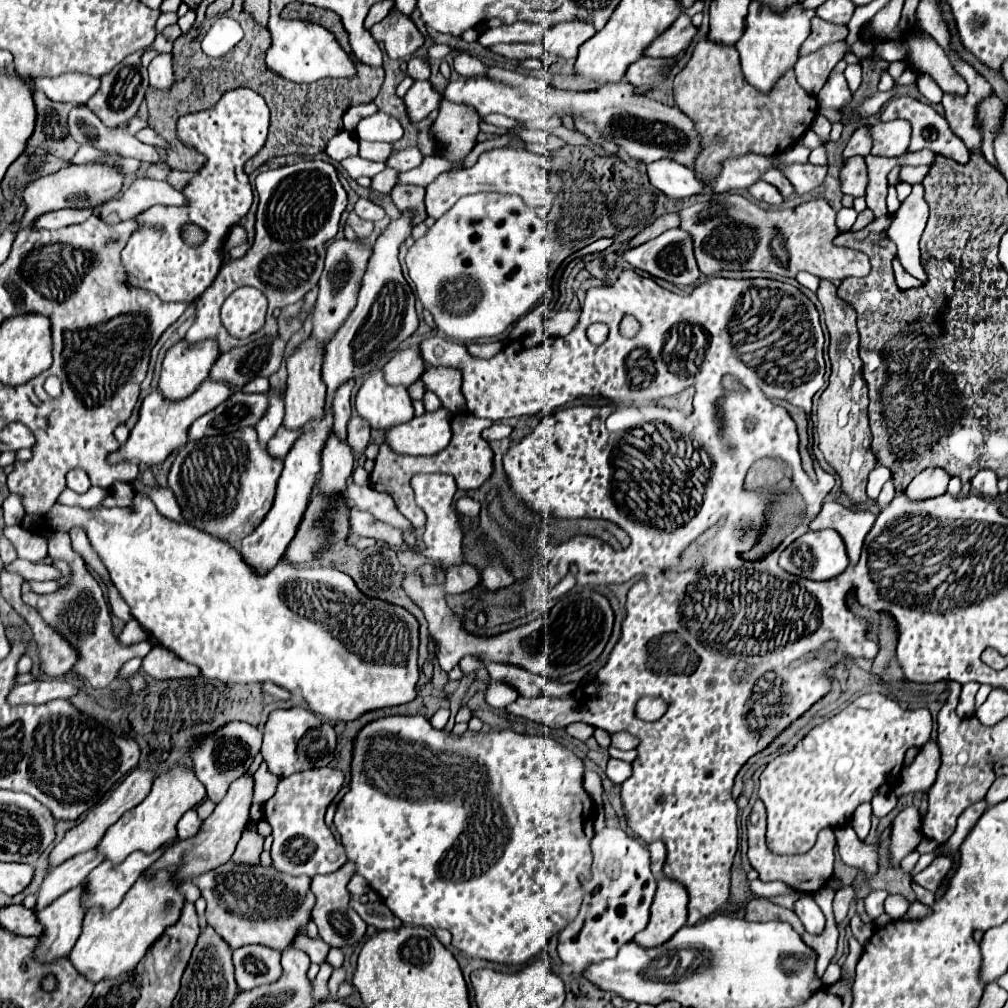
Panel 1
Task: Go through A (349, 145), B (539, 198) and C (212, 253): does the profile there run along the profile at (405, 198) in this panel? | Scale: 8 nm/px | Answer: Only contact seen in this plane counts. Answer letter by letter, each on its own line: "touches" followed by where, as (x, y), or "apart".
A: apart
B: touches (423, 203)
C: apart

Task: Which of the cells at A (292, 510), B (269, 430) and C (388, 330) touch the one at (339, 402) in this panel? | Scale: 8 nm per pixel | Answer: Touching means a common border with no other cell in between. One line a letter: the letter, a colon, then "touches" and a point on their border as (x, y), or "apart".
A: touches (332, 413)
B: apart
C: touches (344, 382)

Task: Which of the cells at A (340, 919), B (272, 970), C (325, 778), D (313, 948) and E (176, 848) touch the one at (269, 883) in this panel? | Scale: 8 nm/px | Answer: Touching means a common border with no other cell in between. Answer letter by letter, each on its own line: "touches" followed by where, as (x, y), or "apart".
A: touches (314, 896)
B: touches (257, 944)
C: touches (288, 873)
D: touches (296, 936)
E: touches (211, 868)

